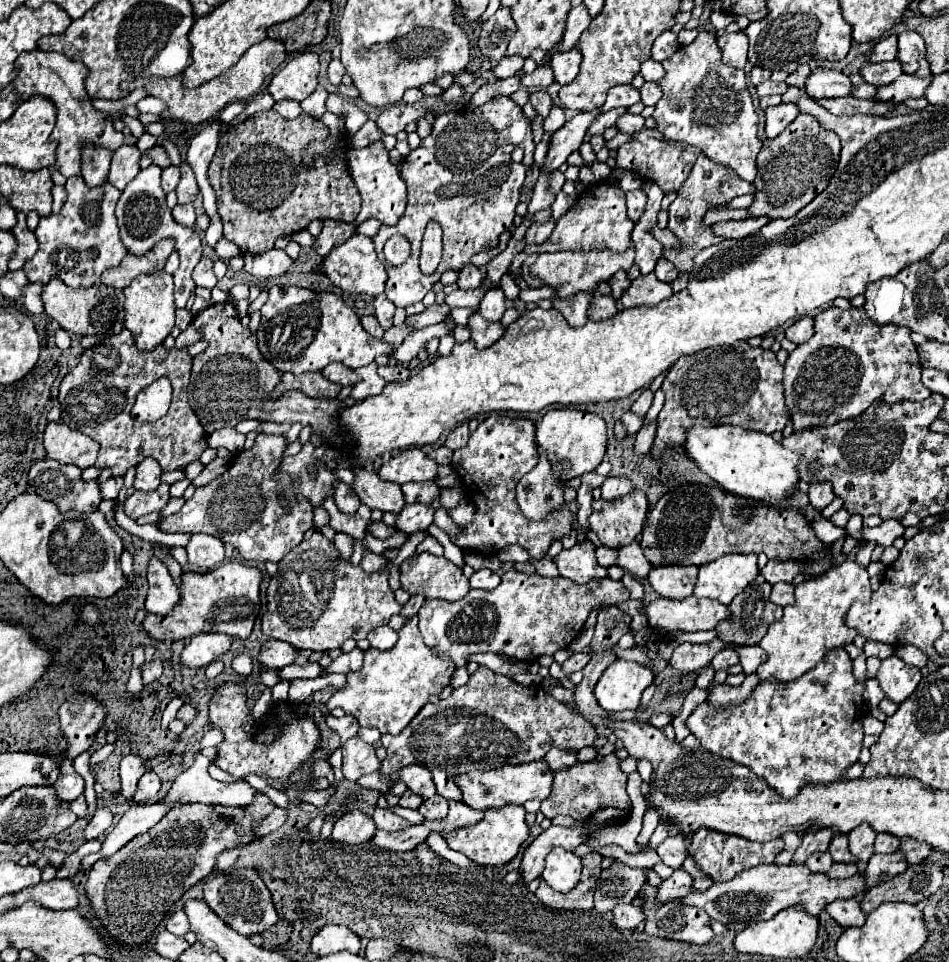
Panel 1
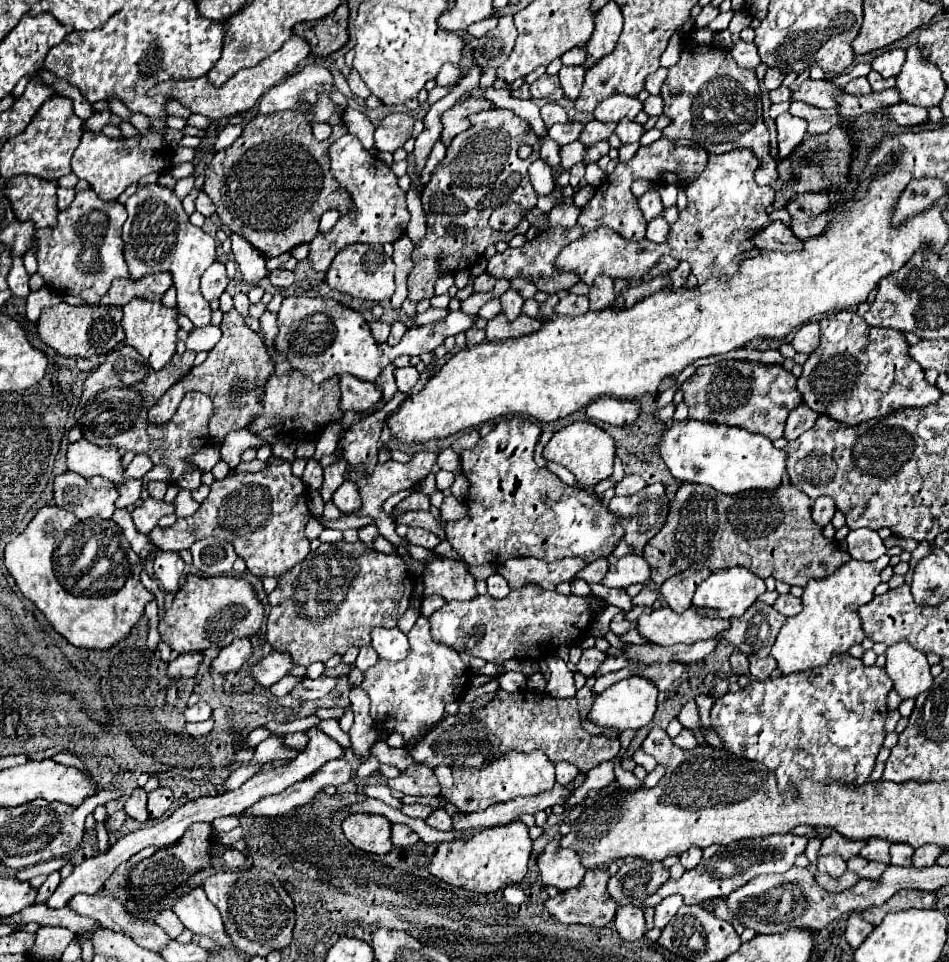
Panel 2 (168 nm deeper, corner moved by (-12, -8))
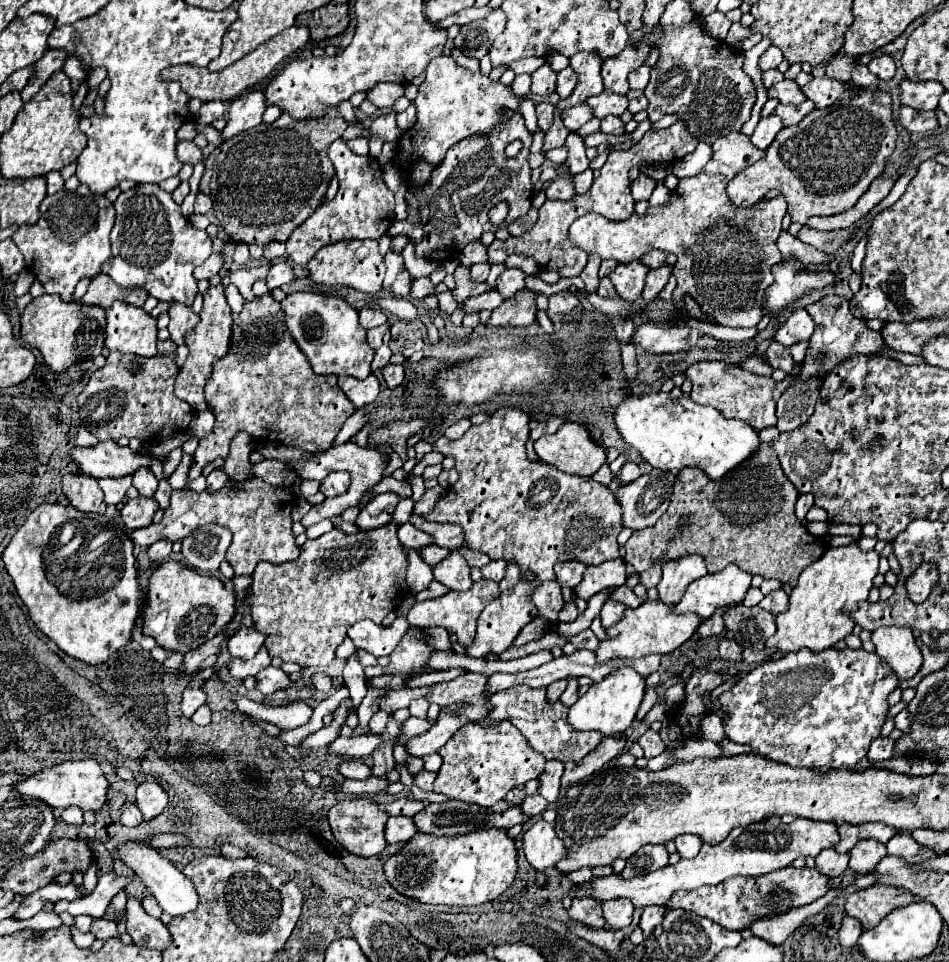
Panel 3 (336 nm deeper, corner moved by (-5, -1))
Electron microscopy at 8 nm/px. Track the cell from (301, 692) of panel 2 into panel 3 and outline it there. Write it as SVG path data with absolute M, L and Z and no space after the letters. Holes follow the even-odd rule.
M275 667L263 669L263 673L257 673L255 679L259 681L257 689L263 695L271 695L277 691L289 691L295 685L295 681L283 669L275 669Z

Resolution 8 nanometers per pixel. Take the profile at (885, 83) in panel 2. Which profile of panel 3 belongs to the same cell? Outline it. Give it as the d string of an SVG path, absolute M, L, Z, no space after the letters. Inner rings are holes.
M857 65L855 71L853 71L853 75L851 75L851 81L853 81L855 85L861 85L861 87L875 87L877 81L879 81L879 77L875 77L875 75L867 69L867 65Z

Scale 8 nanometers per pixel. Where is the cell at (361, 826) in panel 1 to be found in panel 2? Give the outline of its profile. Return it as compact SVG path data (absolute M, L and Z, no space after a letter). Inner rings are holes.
M354 812L342 822L342 832L358 850L382 856L392 850L390 826L390 820L380 814Z

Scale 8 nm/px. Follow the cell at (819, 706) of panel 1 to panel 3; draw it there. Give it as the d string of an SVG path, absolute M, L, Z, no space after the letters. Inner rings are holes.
M833 647L814 652L803 648L751 669L729 691L719 695L721 711L725 713L723 729L729 741L749 745L753 753L783 761L791 767L855 769L855 765L867 757L871 741L879 737L889 709L887 695L897 685L899 681L893 669L877 653L867 653L865 649L837 651Z

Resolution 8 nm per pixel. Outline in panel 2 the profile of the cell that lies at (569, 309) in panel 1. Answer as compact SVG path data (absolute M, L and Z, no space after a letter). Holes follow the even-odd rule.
M568 294L554 306L556 316L582 316L586 312L588 312L588 298L576 294Z

